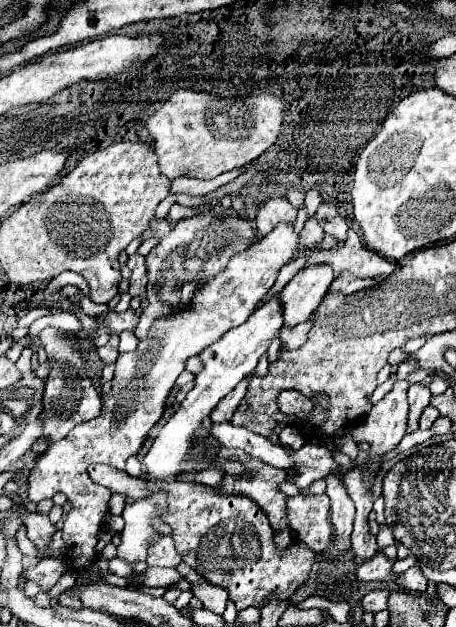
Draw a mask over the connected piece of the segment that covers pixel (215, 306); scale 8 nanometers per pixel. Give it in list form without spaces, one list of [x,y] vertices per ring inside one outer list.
[[[279,223],[261,241],[253,243],[247,251],[237,253],[223,273],[209,279],[189,311],[183,311],[179,317],[155,321],[147,341],[141,341],[137,351],[119,353],[113,389],[103,395],[101,415],[71,429],[65,439],[49,445],[49,449],[37,459],[29,475],[29,501],[37,503],[41,499],[51,499],[57,491],[63,491],[73,503],[73,509],[63,521],[63,541],[67,543],[65,555],[73,557],[67,559],[69,567],[81,569],[95,561],[97,533],[103,525],[101,521],[111,497],[107,489],[91,481],[87,467],[91,463],[109,463],[117,469],[125,469],[125,461],[139,453],[149,429],[161,419],[165,399],[175,379],[183,371],[185,361],[193,355],[199,355],[207,345],[211,345],[211,341],[217,341],[227,329],[241,325],[249,317],[251,309],[255,309],[255,305],[273,287],[279,269],[297,253],[299,241],[301,233],[295,231],[293,223]]]

